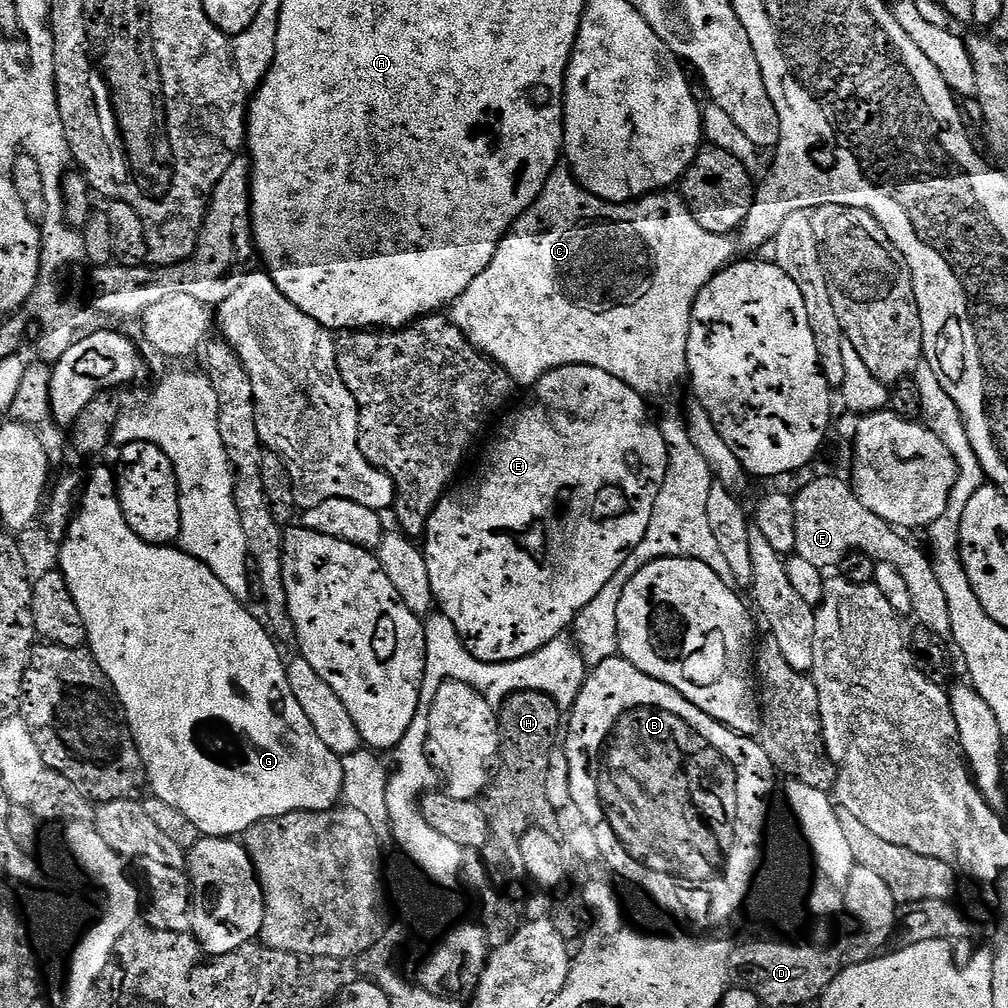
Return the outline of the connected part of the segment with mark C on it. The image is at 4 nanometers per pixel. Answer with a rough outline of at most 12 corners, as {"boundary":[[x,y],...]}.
{"boundary":[[567,166],[452,323],[517,385],[690,372],[731,235]]}

